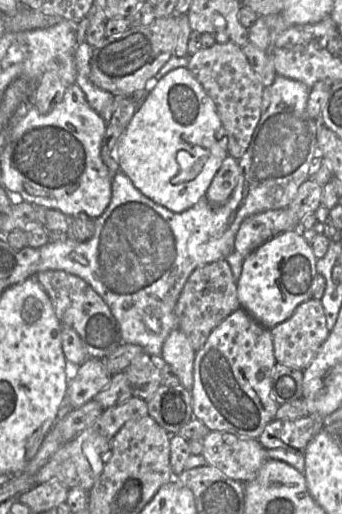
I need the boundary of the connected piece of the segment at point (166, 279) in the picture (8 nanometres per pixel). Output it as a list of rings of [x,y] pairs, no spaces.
[[[277,75],[270,88],[270,105],[265,112],[261,114],[260,120],[253,132],[251,142],[244,153],[244,155],[238,159],[239,164],[239,178],[231,193],[228,200],[220,206],[211,205],[205,196],[201,198],[196,204],[191,208],[181,212],[174,213],[167,208],[154,203],[151,199],[146,197],[141,193],[132,183],[132,181],[123,172],[117,172],[113,176],[112,180],[112,196],[111,201],[103,214],[95,219],[95,232],[93,236],[85,242],[58,242],[49,241],[47,244],[39,248],[40,250],[40,262],[38,265],[38,272],[47,270],[62,270],[67,273],[76,275],[87,282],[105,301],[105,303],[110,308],[112,314],[116,318],[121,333],[121,339],[123,343],[136,344],[143,348],[143,350],[148,353],[153,361],[163,362],[160,358],[162,352],[162,346],[169,335],[169,333],[175,329],[178,329],[178,320],[175,315],[175,305],[179,298],[179,295],[186,283],[190,274],[198,267],[204,264],[211,263],[218,260],[225,259],[230,265],[234,280],[237,281],[242,272],[242,264],[244,257],[242,257],[238,252],[234,250],[235,238],[238,229],[243,222],[243,220],[254,214],[258,214],[264,211],[276,210],[281,208],[286,208],[290,205],[292,200],[295,198],[299,186],[309,178],[309,167],[315,157],[317,151],[317,129],[319,126],[319,120],[313,119],[308,115],[307,112],[307,101],[309,97],[310,88],[304,83],[293,80],[284,76]]]

